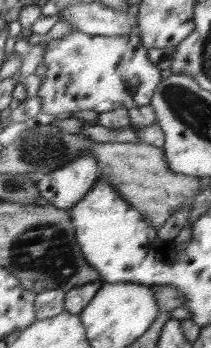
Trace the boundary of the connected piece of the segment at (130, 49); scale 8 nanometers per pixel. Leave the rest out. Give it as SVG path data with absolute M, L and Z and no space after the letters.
M72 29L63 38L46 43L42 63L47 65L46 78L45 82L41 83L37 95L42 98L42 112L54 116L66 111L91 109L102 113L117 110L118 107L132 109L145 106L153 101L157 85L162 79L157 64L149 59L149 48L141 42L141 36L136 33L103 36Z

